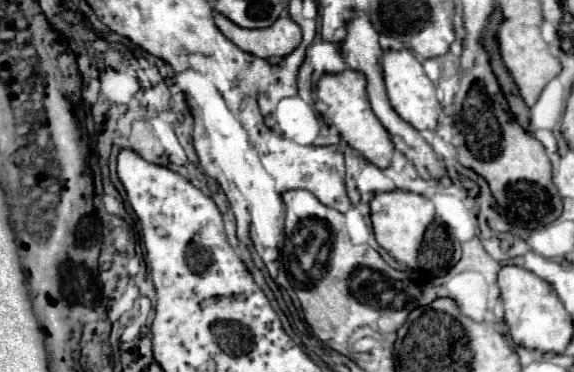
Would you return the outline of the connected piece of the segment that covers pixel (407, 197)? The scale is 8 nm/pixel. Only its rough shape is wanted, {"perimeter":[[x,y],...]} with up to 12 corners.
{"perimeter":[[392,190],[370,202],[378,244],[416,268],[432,202]]}

